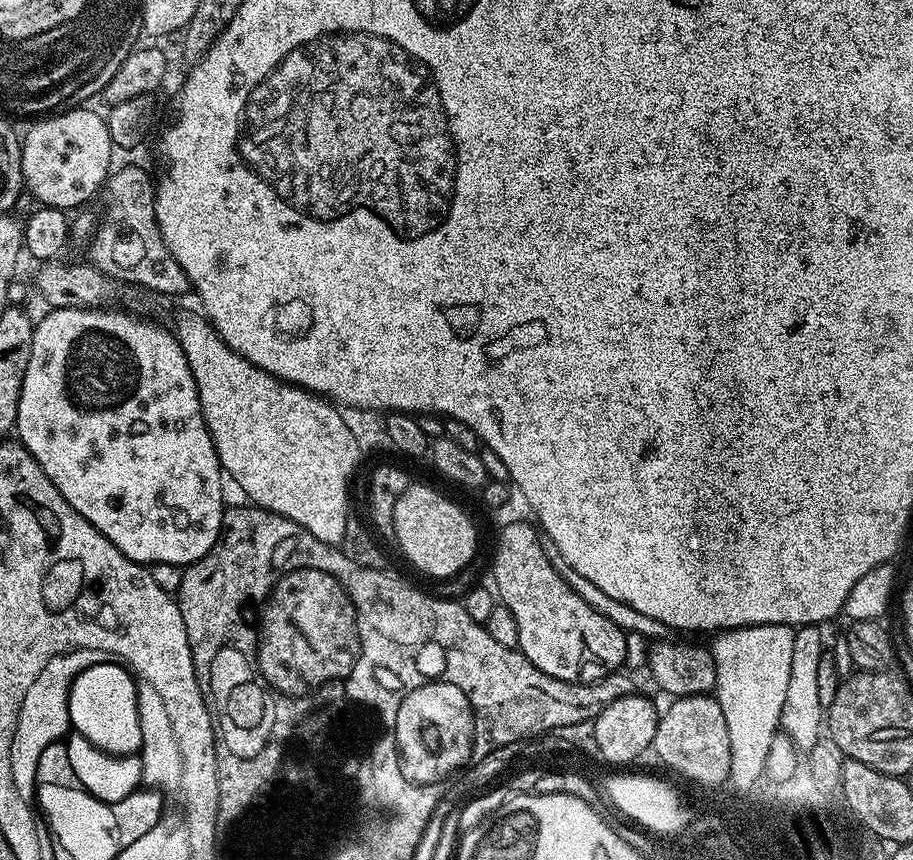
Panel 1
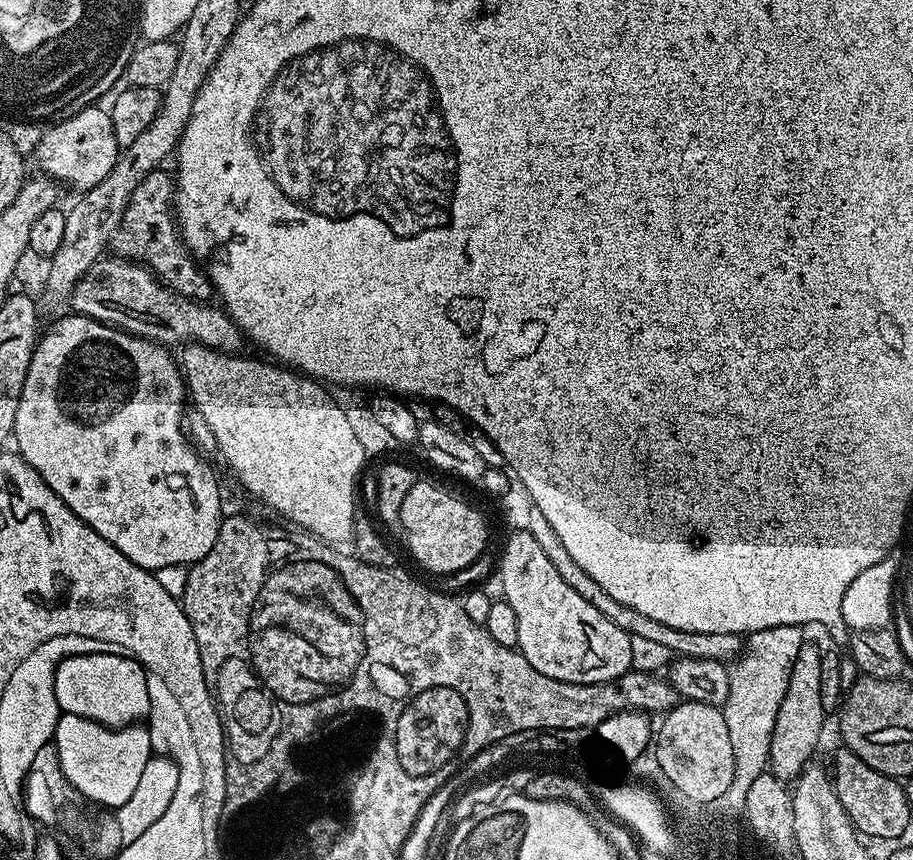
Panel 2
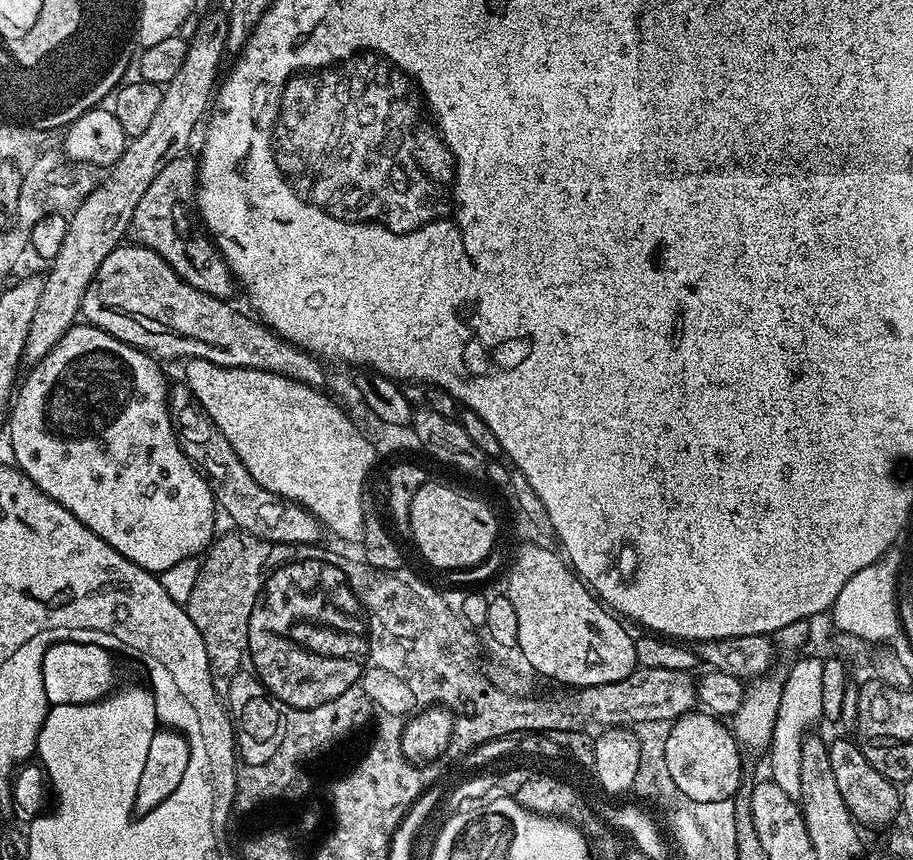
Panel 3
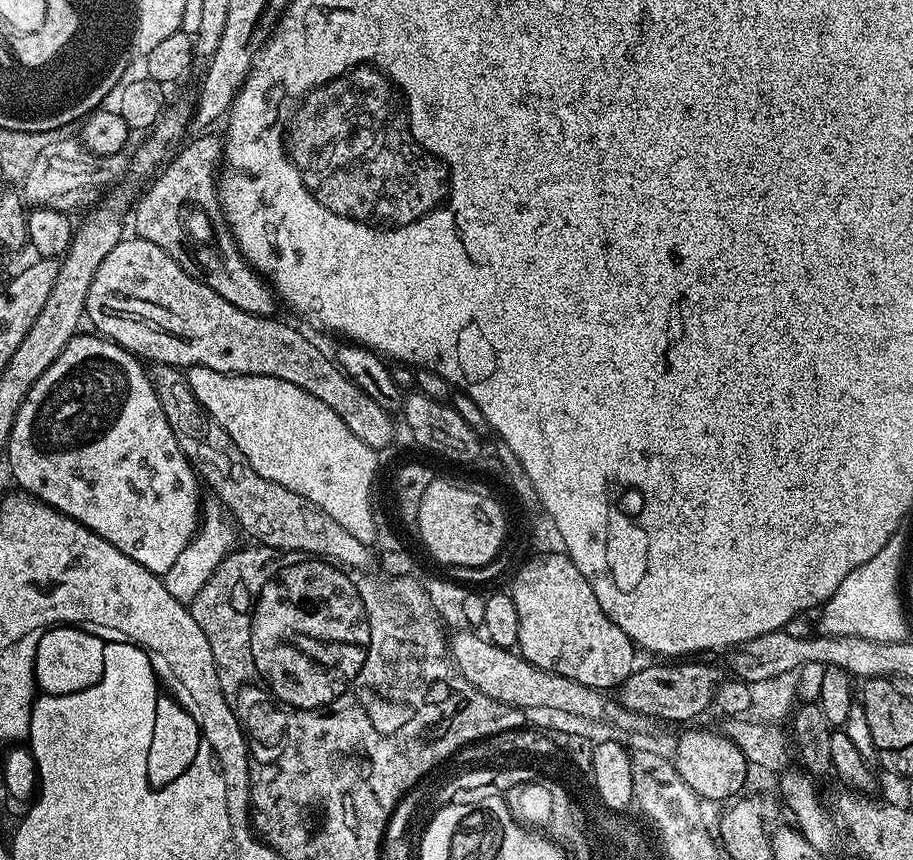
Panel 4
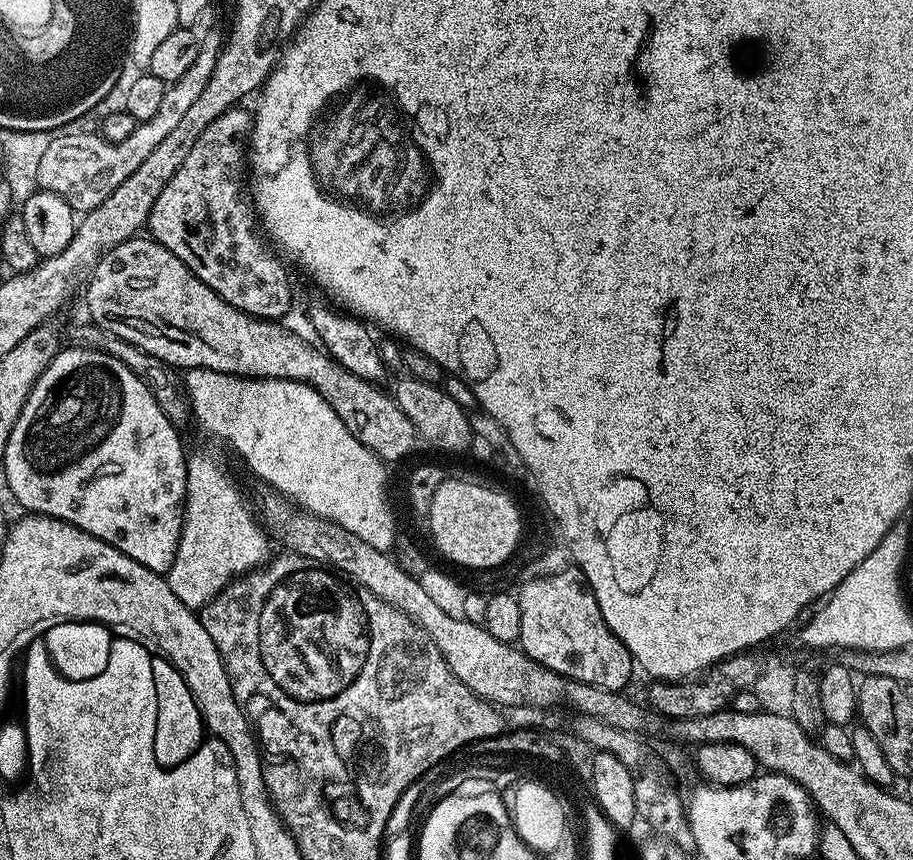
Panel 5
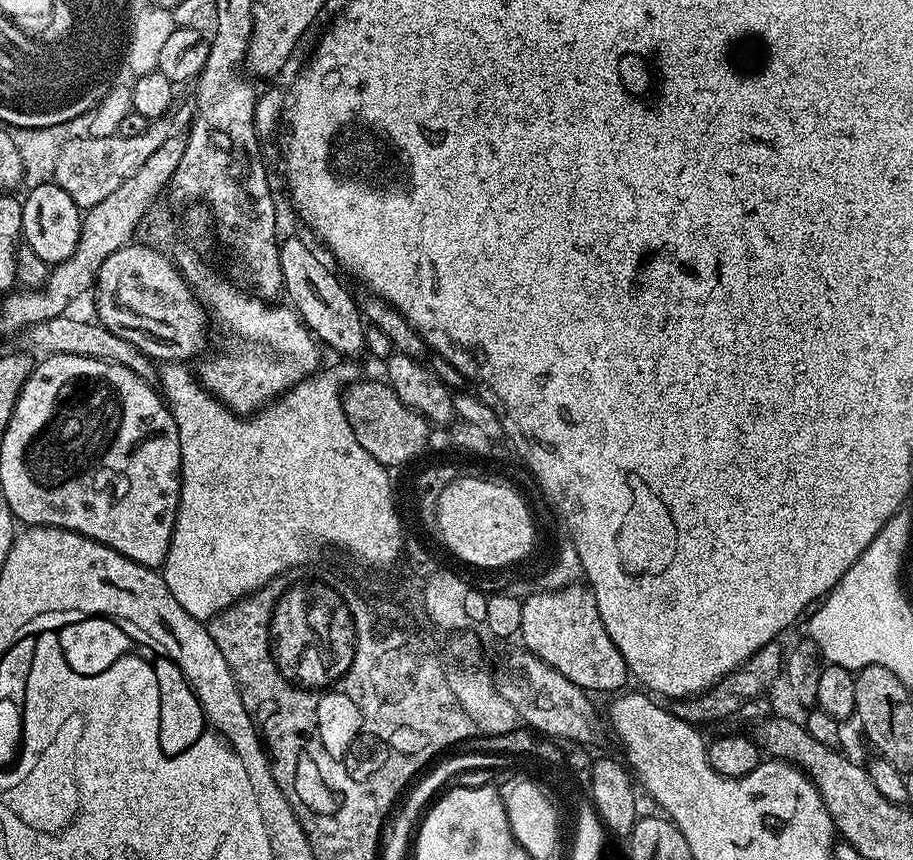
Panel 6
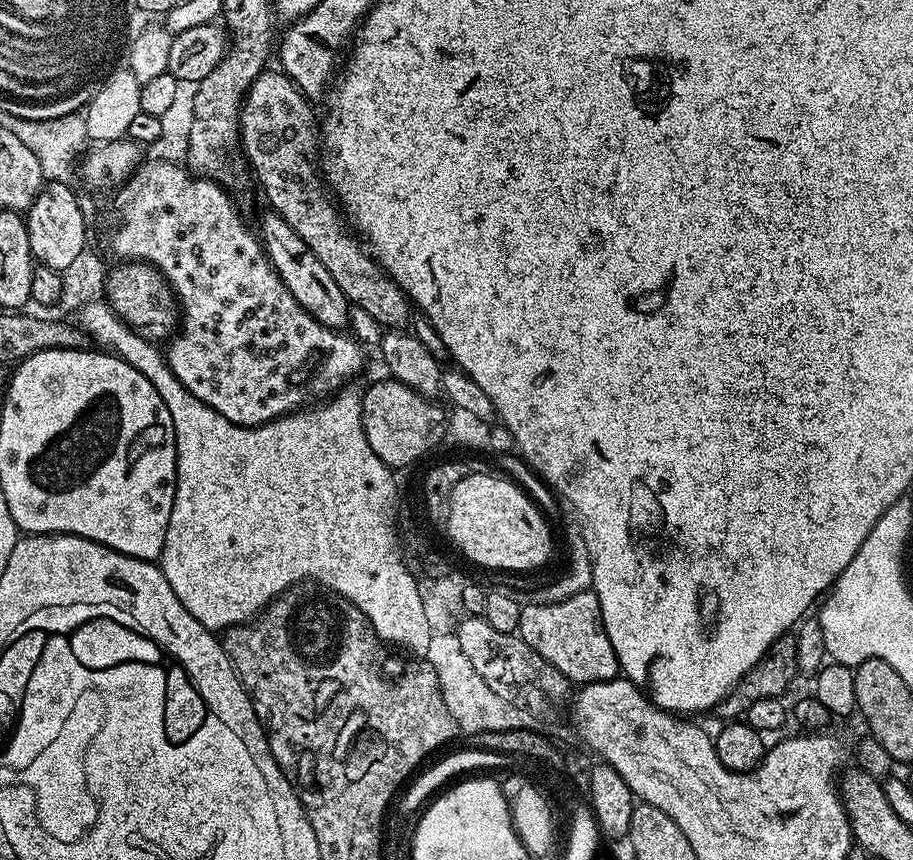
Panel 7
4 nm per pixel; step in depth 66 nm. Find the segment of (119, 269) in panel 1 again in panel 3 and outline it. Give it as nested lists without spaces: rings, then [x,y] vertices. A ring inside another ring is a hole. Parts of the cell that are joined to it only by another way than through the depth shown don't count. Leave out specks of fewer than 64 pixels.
[[[188,159],[171,160],[162,166],[158,178],[154,178],[146,194],[142,194],[138,210],[134,210],[130,236],[143,248],[159,254],[187,284],[194,286],[194,290],[202,290],[202,294],[210,294],[219,300],[231,301],[232,291],[237,291],[238,285],[224,255],[207,235],[196,237],[192,233],[192,220],[188,217],[188,211],[191,213],[194,208],[198,164],[195,159]]]

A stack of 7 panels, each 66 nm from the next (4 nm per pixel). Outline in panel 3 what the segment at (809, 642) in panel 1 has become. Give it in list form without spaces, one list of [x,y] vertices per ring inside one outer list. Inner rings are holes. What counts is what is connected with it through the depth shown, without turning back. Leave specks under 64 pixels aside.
[[[804,656],[792,664],[788,673],[783,673],[781,686],[781,701],[778,702],[777,718],[774,720],[771,745],[767,749],[768,768],[772,771],[770,780],[777,784],[783,793],[788,794],[794,801],[799,801],[802,794],[802,742],[804,737],[813,731],[816,723],[822,720],[822,666],[824,660],[816,656]]]

